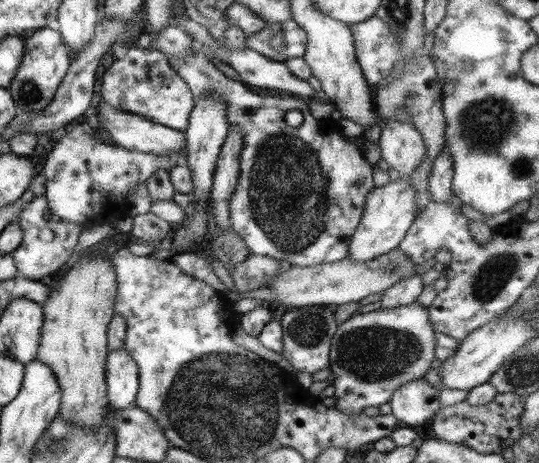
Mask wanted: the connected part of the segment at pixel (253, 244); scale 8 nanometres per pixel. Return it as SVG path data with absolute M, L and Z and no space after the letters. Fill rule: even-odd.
M198 51L184 58L170 57L170 64L190 89L194 101L201 96L217 94L225 104L226 122L239 130L239 176L236 189L228 201L228 224L230 230L244 241L248 250L258 256L276 259L285 266L310 267L346 258L347 246L359 224L366 196L373 188L373 168L358 147L346 141L338 124L330 119L330 130L322 134L321 122L314 119L312 124L307 100L291 95L271 97L254 93L241 81L226 77ZM287 110L299 110L302 113L303 121L297 127L288 126L282 119Z

